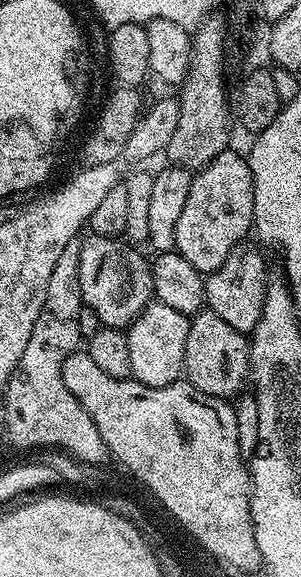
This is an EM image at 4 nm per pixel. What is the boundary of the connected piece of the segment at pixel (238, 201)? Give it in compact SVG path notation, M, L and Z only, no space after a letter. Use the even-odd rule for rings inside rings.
M234 149L222 151L209 165L194 172L189 185L189 198L177 220L174 250L179 252L193 269L210 273L221 269L221 261L238 243L248 238L255 221L253 209L253 173L250 162Z

